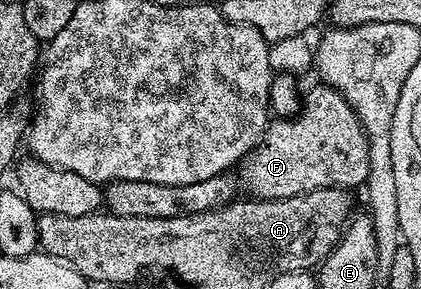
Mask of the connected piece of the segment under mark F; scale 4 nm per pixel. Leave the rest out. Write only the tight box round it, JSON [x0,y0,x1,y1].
[240,84,370,199]

